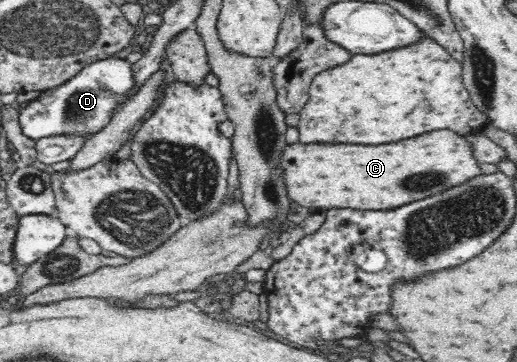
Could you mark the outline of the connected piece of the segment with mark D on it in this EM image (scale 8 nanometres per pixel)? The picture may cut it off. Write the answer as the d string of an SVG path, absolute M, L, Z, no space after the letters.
M107 58L83 67L75 77L61 83L56 90L45 90L36 100L20 111L19 124L23 134L35 141L48 135L73 132L97 133L108 124L117 107L125 103L126 93L132 86L131 64L125 59Z

